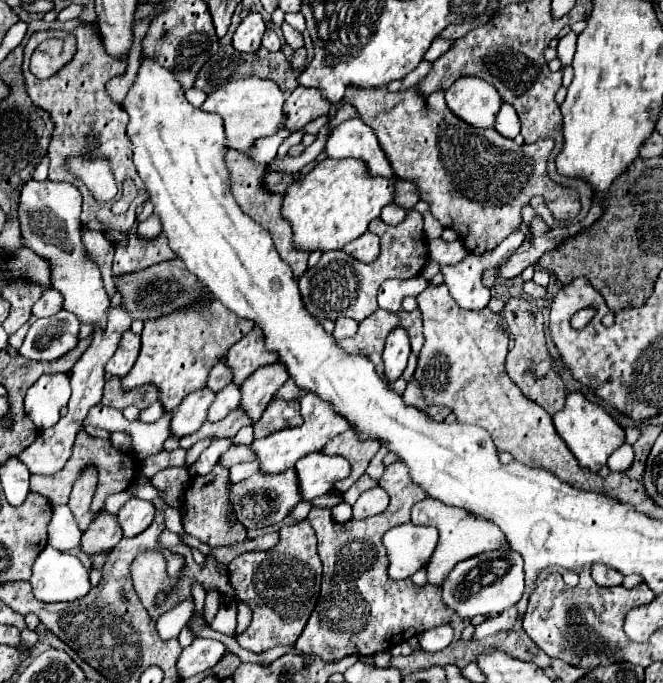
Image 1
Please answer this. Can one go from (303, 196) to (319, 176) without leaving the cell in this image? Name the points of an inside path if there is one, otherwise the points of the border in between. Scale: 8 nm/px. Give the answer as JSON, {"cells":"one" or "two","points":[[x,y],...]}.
{"cells":"one","points":[[304,188]]}

